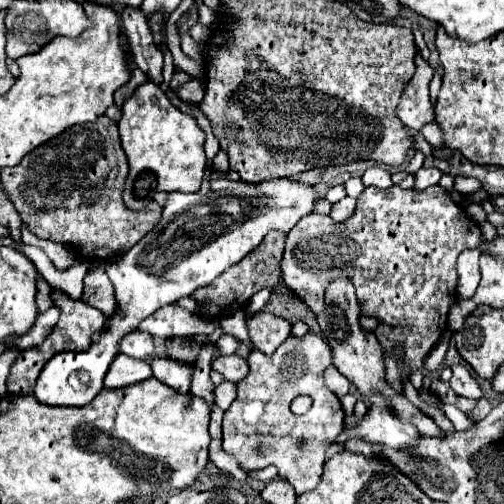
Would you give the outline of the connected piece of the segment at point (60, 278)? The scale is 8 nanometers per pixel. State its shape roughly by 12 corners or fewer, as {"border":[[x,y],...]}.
{"border":[[39,248],[21,252],[33,260],[53,290],[71,300],[83,298],[89,260],[76,260],[61,272]]}

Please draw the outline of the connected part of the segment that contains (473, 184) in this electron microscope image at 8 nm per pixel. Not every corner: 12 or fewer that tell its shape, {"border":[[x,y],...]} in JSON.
{"border":[[454,177],[454,190],[461,194],[480,191],[482,184],[472,177]]}

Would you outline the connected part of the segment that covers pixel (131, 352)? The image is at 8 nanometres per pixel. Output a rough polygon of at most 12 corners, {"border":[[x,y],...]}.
{"border":[[131,332],[119,342],[119,352],[147,360],[153,356],[153,338]]}

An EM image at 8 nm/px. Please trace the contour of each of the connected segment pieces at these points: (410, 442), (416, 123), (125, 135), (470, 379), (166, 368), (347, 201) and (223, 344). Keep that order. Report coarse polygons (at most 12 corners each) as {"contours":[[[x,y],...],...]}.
{"contours":[[[379,394],[367,416],[341,438],[363,438],[395,450],[417,444],[415,426],[395,422]],[[415,54],[417,70],[397,106],[399,120],[419,130],[433,120],[433,68]],[[155,82],[123,102],[123,190],[197,192],[205,132]],[[461,364],[453,366],[449,380],[453,392],[479,400],[475,376]],[[153,358],[157,380],[179,394],[191,390],[193,362]],[[355,198],[331,206],[331,218],[343,222],[355,210]],[[233,336],[219,340],[219,350],[223,354],[235,354],[239,340]]]}

